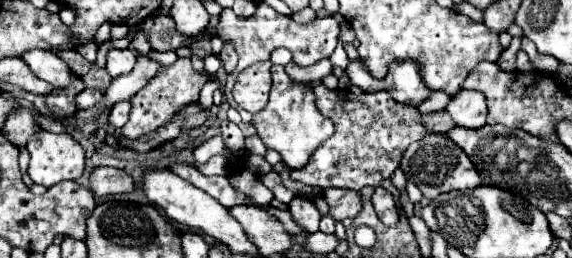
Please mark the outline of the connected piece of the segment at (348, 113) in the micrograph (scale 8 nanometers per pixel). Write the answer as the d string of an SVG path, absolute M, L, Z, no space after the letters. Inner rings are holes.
M316 86L316 104L318 110L328 116L336 132L312 154L310 162L300 168L292 170L290 178L302 182L306 186L326 188L348 188L348 190L362 190L364 186L380 186L382 180L390 178L392 172L400 166L400 158L412 142L430 134L420 124L420 112L416 106L400 104L390 98L388 92L372 92L372 94L358 94L348 98L344 90L330 90L326 86ZM320 182L364 182L364 184L320 184Z

